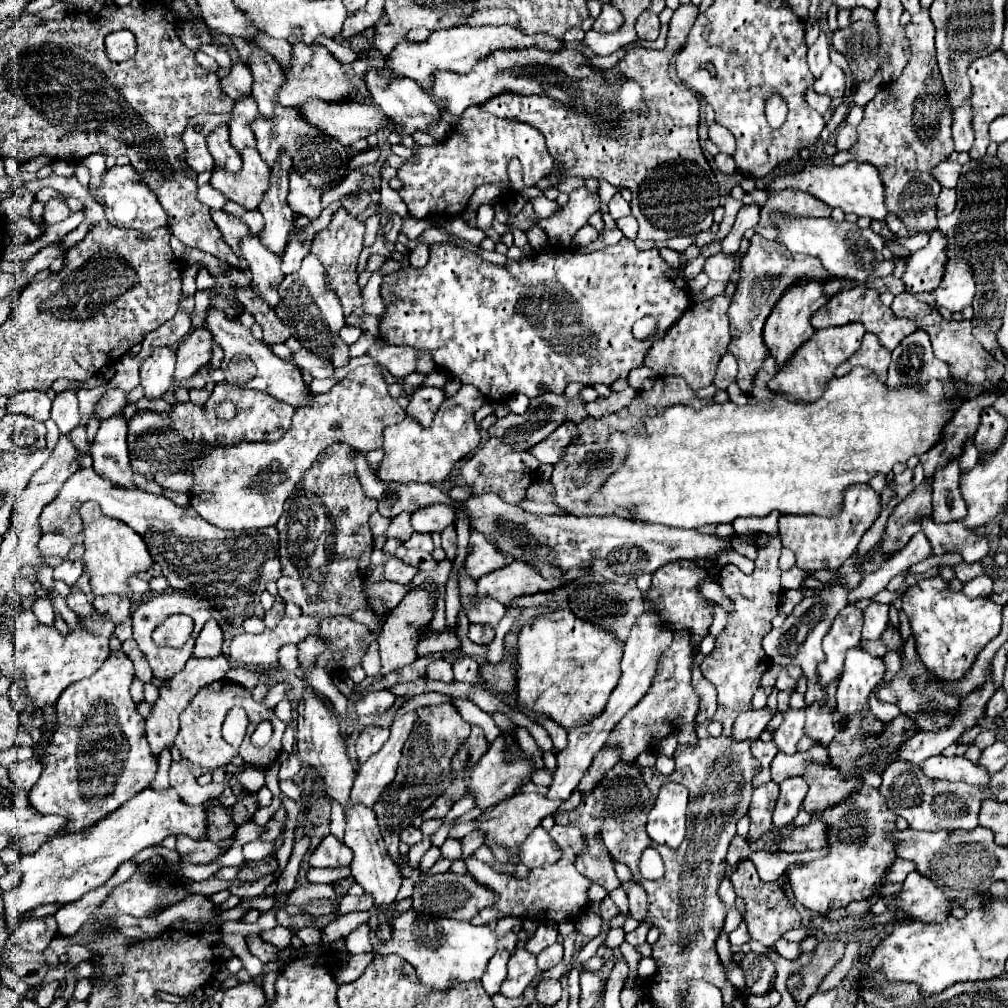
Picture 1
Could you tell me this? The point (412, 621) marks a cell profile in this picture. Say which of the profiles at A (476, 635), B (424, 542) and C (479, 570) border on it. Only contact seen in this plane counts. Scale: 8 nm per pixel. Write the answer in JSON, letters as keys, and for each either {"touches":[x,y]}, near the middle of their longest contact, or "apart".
{"A":"apart","B":"apart","C":"apart"}

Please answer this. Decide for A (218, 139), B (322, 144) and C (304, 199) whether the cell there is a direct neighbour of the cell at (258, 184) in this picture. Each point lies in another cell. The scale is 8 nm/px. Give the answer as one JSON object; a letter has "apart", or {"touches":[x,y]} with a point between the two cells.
{"A":{"touches":[232,171]},"B":{"touches":[262,157]},"C":"apart"}

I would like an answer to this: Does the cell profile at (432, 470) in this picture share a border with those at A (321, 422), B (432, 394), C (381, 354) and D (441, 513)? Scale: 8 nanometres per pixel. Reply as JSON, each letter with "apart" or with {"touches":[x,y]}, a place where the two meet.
{"A":{"touches":[391,425]},"B":{"touches":[431,420]},"C":"apart","D":"apart"}

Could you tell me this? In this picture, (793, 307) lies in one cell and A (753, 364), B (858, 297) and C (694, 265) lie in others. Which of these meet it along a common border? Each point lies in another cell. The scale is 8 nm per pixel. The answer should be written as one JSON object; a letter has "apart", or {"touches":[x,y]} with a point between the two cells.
{"A":{"touches":[777,302]},"B":{"touches":[815,312]},"C":"apart"}

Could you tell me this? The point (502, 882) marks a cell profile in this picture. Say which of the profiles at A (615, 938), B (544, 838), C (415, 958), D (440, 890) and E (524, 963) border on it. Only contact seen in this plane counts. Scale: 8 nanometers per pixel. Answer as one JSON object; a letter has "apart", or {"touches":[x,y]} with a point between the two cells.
{"A":"apart","B":{"touches":[558,846]},"C":{"touches":[476,925]},"D":{"touches":[484,886]},"E":"apart"}

